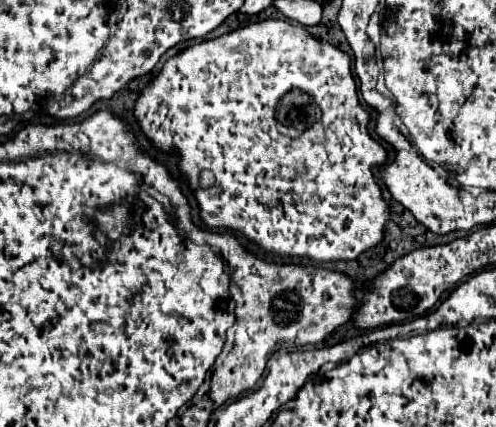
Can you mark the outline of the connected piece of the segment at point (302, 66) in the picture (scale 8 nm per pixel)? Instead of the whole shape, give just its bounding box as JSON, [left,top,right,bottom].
[135,20,389,262]

